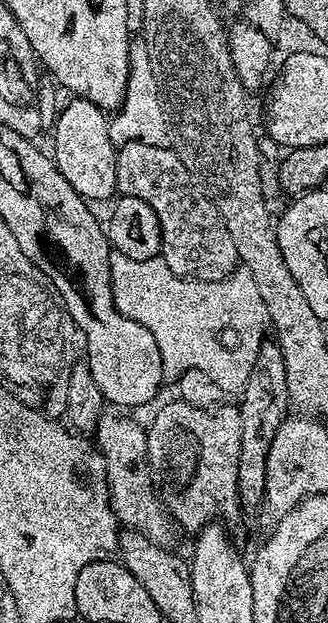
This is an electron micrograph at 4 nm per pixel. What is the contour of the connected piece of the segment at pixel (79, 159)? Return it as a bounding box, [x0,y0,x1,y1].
[53,97,117,201]

